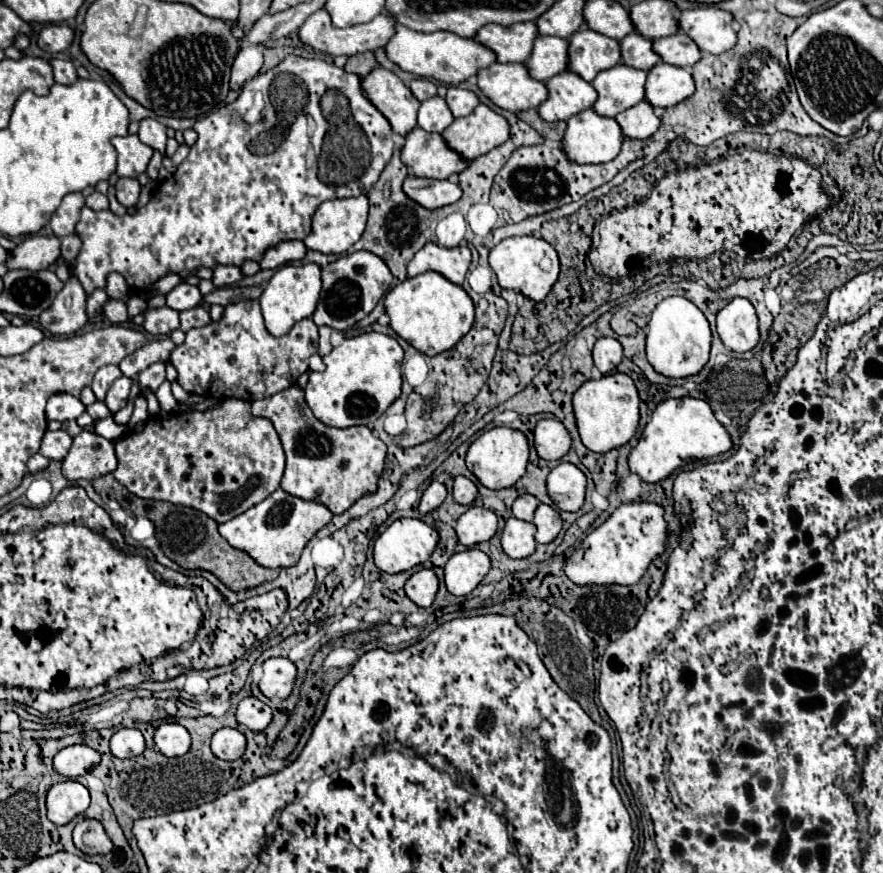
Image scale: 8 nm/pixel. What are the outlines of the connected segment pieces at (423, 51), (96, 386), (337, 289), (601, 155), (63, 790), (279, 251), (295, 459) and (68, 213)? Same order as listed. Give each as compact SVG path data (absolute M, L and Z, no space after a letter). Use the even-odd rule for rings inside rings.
M397 25L395 35L387 43L385 51L387 51L387 57L393 63L397 63L403 71L419 77L427 77L427 79L437 79L447 85L459 85L467 81L471 75L479 73L481 69L487 69L497 61L495 53L475 39L465 39L449 31L419 33L419 31L407 29L405 25Z
M105 365L105 367L101 367L101 369L95 373L95 379L93 379L91 389L93 389L97 401L103 401L103 399L105 399L105 393L107 393L109 385L111 385L115 379L119 379L121 375L123 375L123 373L121 373L121 369L119 369L117 365Z
M355 251L351 255L339 257L321 271L323 291L313 313L313 321L315 325L329 325L337 331L345 331L353 327L357 321L361 321L365 315L369 315L377 301L389 291L393 281L393 275L383 263L383 259L379 259L371 251Z
M585 109L567 121L563 137L565 153L577 163L613 161L623 143L623 131L615 119L603 117L593 109Z
M73 779L53 785L47 793L47 815L49 821L55 825L67 825L77 815L85 813L87 807L89 791Z
M281 241L279 245L273 245L267 249L263 259L259 261L261 269L277 269L289 261L297 261L305 255L305 245L303 241Z
M295 383L269 399L253 401L251 413L267 417L283 443L287 465L281 489L287 493L327 505L335 515L347 511L363 495L377 491L377 481L385 465L385 443L365 425L335 429L323 425L305 403L305 391Z
M69 193L63 197L59 209L51 215L51 229L57 237L65 237L75 231L75 225L79 221L79 211L85 205L85 199L81 193Z

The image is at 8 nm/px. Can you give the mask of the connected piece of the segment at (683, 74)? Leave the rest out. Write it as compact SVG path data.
M657 63L647 75L645 97L653 107L673 107L687 101L691 93L695 93L695 79L693 73L685 67Z

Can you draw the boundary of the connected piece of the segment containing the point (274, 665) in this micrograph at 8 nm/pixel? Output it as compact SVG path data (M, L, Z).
M271 657L263 663L263 677L259 681L259 691L267 699L287 699L295 681L295 665L285 657Z

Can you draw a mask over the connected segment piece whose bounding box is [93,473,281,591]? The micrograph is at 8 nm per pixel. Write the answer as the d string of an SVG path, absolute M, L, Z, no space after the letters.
M109 473L105 477L93 479L93 487L99 493L107 493L109 497L115 497L119 501L119 505L123 509L131 509L135 513L135 517L147 517L155 523L157 527L157 539L161 543L163 553L173 559L175 563L179 563L183 569L207 569L213 575L217 575L229 589L233 591L243 591L249 587L257 587L265 581L271 581L279 575L281 569L267 569L261 567L255 559L251 559L247 553L231 547L221 533L217 531L217 523L207 517L205 513L199 513L191 507L183 507L183 505L173 505L167 501L147 501L141 497L135 497L133 493L129 493L119 481L115 481L115 477Z

